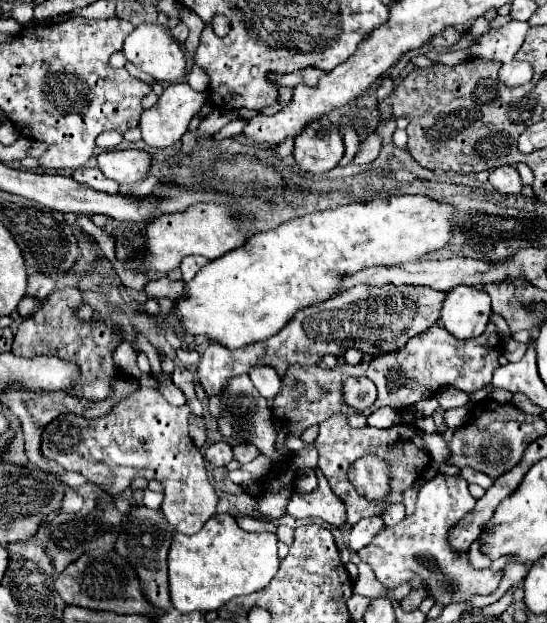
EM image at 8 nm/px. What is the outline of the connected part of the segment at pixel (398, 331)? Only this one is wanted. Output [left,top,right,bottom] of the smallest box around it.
[197,285,445,395]

